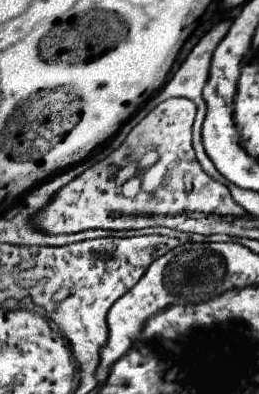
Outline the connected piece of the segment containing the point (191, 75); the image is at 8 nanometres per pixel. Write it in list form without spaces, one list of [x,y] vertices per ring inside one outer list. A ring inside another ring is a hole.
[[[225,19],[225,21],[217,23],[215,27],[211,27],[211,29],[201,37],[201,41],[193,47],[193,51],[187,55],[187,59],[183,61],[183,65],[179,67],[179,71],[171,77],[171,81],[169,81],[169,83],[157,93],[157,97],[155,97],[157,103],[161,103],[161,101],[165,101],[165,99],[169,99],[169,97],[187,97],[187,99],[191,99],[191,101],[197,105],[197,117],[195,117],[195,123],[193,123],[193,149],[195,149],[195,153],[197,153],[197,161],[201,163],[203,171],[205,171],[209,177],[213,177],[215,181],[219,181],[219,183],[223,183],[223,181],[227,181],[227,179],[223,179],[223,177],[219,175],[219,171],[213,167],[211,159],[205,155],[203,145],[201,145],[201,123],[203,123],[203,119],[205,119],[205,101],[203,101],[203,97],[201,97],[201,91],[203,91],[203,85],[205,85],[207,79],[209,79],[211,55],[213,55],[217,43],[219,43],[219,41],[225,37],[225,33],[229,31],[229,27],[231,27],[231,21],[229,21],[229,19]]]

